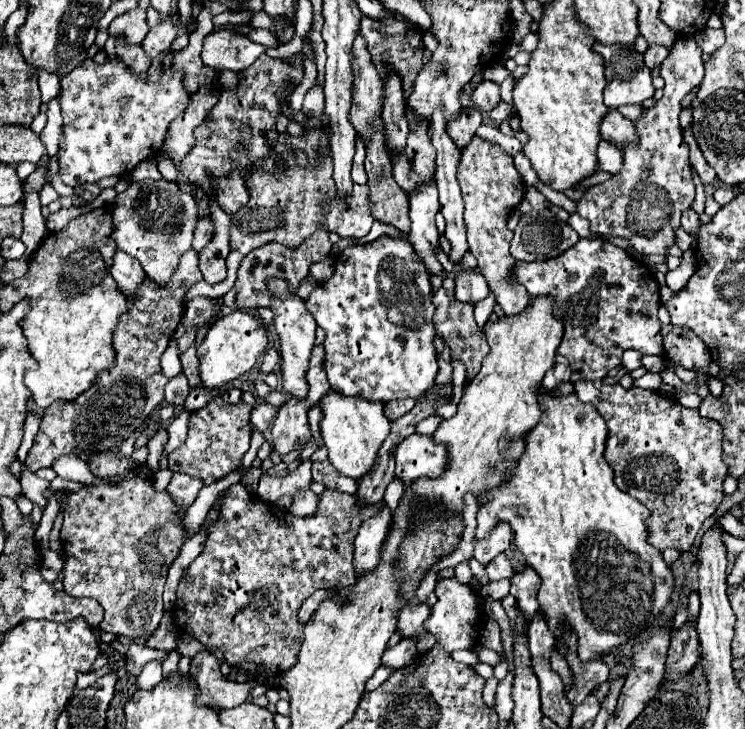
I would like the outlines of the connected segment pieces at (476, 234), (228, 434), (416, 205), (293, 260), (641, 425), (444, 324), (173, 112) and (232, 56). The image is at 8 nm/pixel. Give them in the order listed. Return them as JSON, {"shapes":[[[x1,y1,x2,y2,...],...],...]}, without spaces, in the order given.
{"shapes":[[[478,136,470,140,466,148,462,148,462,158,458,166,458,182,462,188,464,200,464,222,468,230,468,246,476,256,478,266,482,268,484,278,488,280,490,290,496,294,496,300,506,316,516,316,524,312,530,304,530,296,522,284,516,284,510,276,510,268,514,266,514,258,510,254,512,232,506,228,506,220,510,212,524,198,526,186,522,176,518,174,512,158,500,150,500,146,486,142]],[[212,398,204,408,190,414,190,430,186,442,168,454,168,468,200,478,212,484,242,464,242,456,250,448,250,406,230,406,222,398]],[[436,180,422,182,418,190,410,194,410,244,426,264,430,274,440,274,442,266,434,256,434,248,438,246,438,228,434,222,434,216,438,212,438,188]],[[318,228,318,232,314,232,314,236,306,238,298,248,286,248,284,244,278,242,270,242,264,244,262,248,256,248,254,252,246,254,244,260,240,262,238,268,238,278,234,282,234,286,226,294,223,295,223,301,230,310,242,310,242,308,260,308,260,306,270,306,270,296,264,288,264,280,270,276,278,276,278,278,286,278,292,284,292,290,296,292,300,286,300,280,308,276,308,270,314,262,320,262,328,256,332,248,332,242,328,238,326,228]],[[602,380,576,382,574,386,576,396,582,402,592,404,608,424,604,456,614,470,616,486,650,510,650,518,646,520,650,530,648,542,660,552,666,548,680,552,690,550,704,520,716,512,724,498,726,464,722,464,722,426,714,420,706,420,698,414,698,410,684,408,678,402,670,402,670,398,658,396,654,390,644,390,638,386,626,390,620,384,608,384]],[[438,288,434,292,432,302,436,306,436,314,434,314,436,332,450,346,452,360,458,360,458,362,464,364,464,368,466,368,466,382,470,382,476,376,476,372,480,370,482,358,490,352,490,346,486,344,486,334,478,328,478,324,474,320,474,304,462,304,460,300,454,300,454,292,446,290,446,288]],[[86,60,86,64,66,74,60,84,64,134,58,160,60,178,70,188,106,176,128,176,142,160,156,156,170,123,190,102,182,86,182,74,166,68,160,84,152,84,146,76,128,72,120,60,106,60,104,64]],[[236,30,212,32,204,38,202,62,216,70,242,72,268,48,252,42,246,34]]]}

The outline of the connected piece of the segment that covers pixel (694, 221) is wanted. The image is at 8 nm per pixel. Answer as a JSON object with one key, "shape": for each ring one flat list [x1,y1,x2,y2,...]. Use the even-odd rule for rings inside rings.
{"shape":[[686,210,686,212,682,214,682,228,684,228,688,234,698,232,698,228,700,228,700,218,698,218,698,214,696,214,694,210]]}

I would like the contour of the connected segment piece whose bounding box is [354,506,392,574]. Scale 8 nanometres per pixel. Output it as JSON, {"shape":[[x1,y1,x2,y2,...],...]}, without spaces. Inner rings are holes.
{"shape":[[388,506,378,512,378,516,368,518,362,528,358,530,358,536,354,540,354,566,356,574,364,570,372,570,378,566,380,560,380,546,386,538,386,532,392,522,392,512]]}

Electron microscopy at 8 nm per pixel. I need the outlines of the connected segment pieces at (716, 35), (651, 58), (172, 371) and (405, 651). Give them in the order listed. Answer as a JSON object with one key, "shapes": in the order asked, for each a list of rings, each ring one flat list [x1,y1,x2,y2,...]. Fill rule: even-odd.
{"shapes":[[[704,28,700,32,700,36,696,38,698,46,702,48,702,52,712,54,716,48,720,48,724,44,724,30,712,30,712,28]],[[662,44,658,46,648,46,648,50,644,52,644,62,646,62,646,66,652,70,652,68,656,68,656,66,660,66,662,64,662,60,666,60,666,56,670,54,670,50,668,48,662,48]],[[172,340,170,346,166,348,166,352,162,354,162,372,164,372,164,376,168,380,172,380,172,378,176,378,180,374,180,370,182,370,182,366,180,366,180,352,178,352,176,342]],[[402,638,400,644,388,648,384,658,390,658,390,668,404,668,416,658,416,638]]]}

